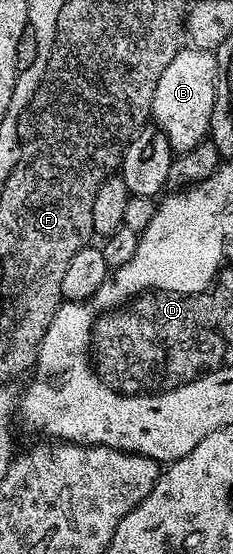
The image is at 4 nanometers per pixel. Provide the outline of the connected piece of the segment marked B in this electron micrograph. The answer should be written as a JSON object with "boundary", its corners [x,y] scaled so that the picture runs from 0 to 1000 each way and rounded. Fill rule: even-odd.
{"boundary":[[[828,81],[785,83],[781,90],[755,96],[755,103],[721,110],[721,125],[687,132],[687,146],[670,146],[670,168],[652,175],[644,204],[657,220],[721,247],[730,264],[751,274],[824,269],[824,262],[867,256],[897,245],[931,152],[931,97]]]}

